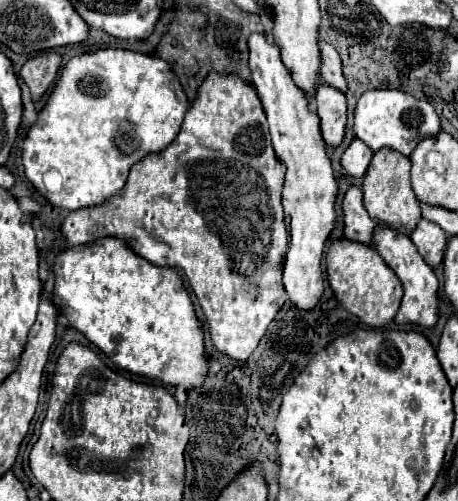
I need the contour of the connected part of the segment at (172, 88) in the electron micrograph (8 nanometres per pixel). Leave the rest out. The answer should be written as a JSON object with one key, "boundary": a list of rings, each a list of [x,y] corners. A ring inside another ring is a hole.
{"boundary":[[[101,49],[73,57],[23,143],[23,167],[35,189],[55,207],[69,211],[93,207],[123,189],[129,169],[147,153],[163,151],[179,133],[189,109],[187,95],[167,61],[125,49]]]}

